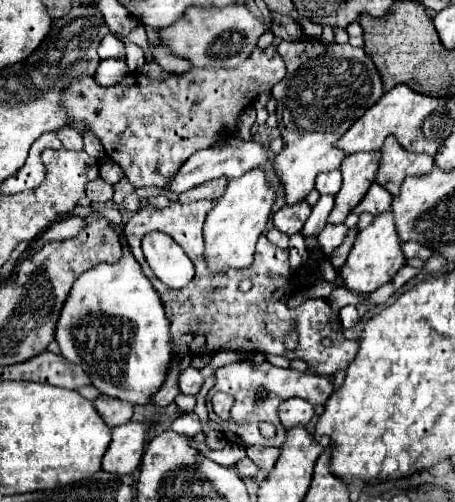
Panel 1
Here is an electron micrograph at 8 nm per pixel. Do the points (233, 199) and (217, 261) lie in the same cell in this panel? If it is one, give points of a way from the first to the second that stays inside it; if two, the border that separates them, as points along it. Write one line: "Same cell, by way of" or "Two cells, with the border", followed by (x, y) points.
Same cell, by way of (220, 261)

